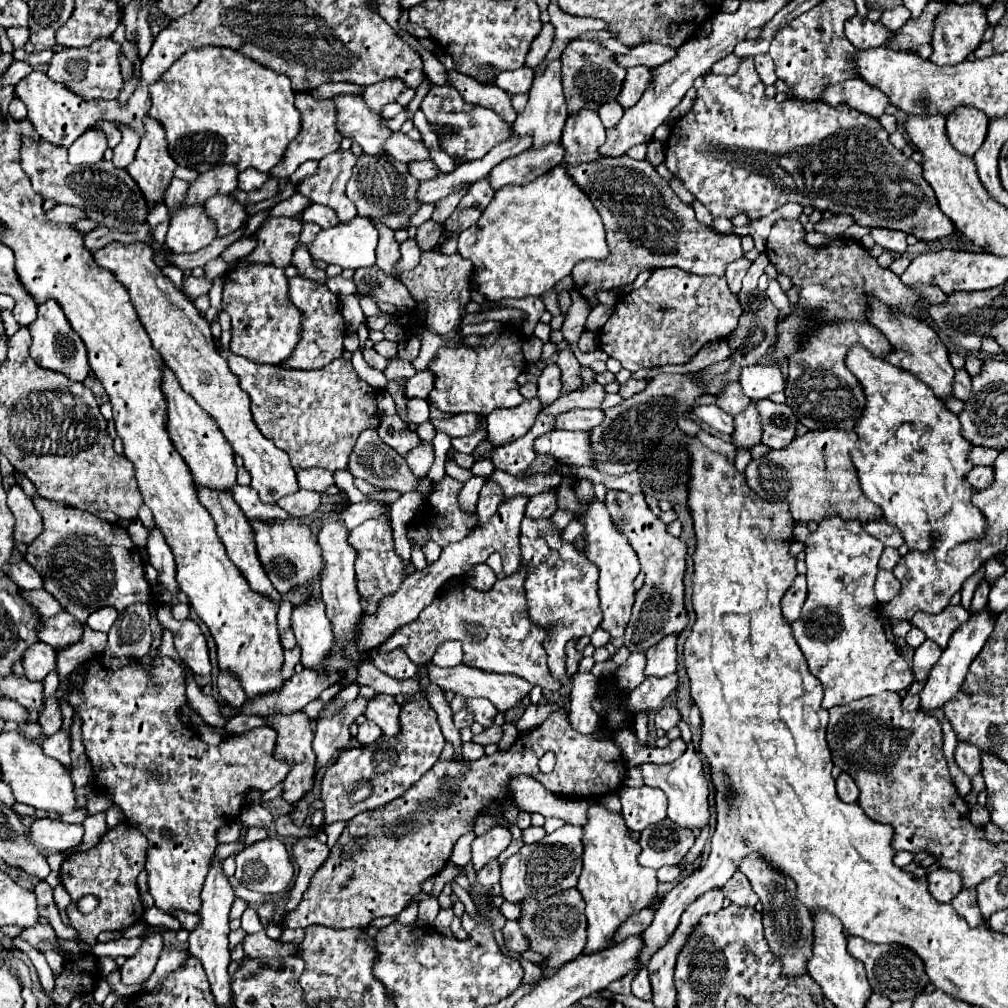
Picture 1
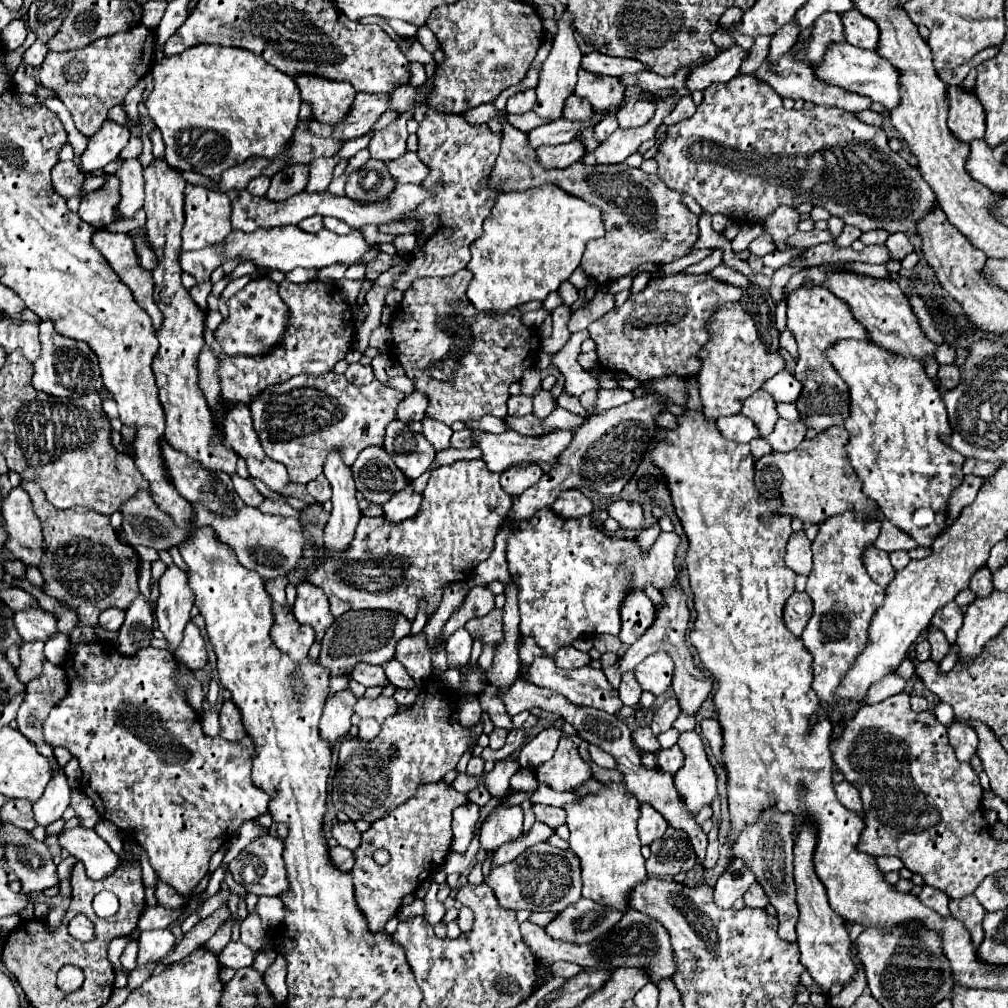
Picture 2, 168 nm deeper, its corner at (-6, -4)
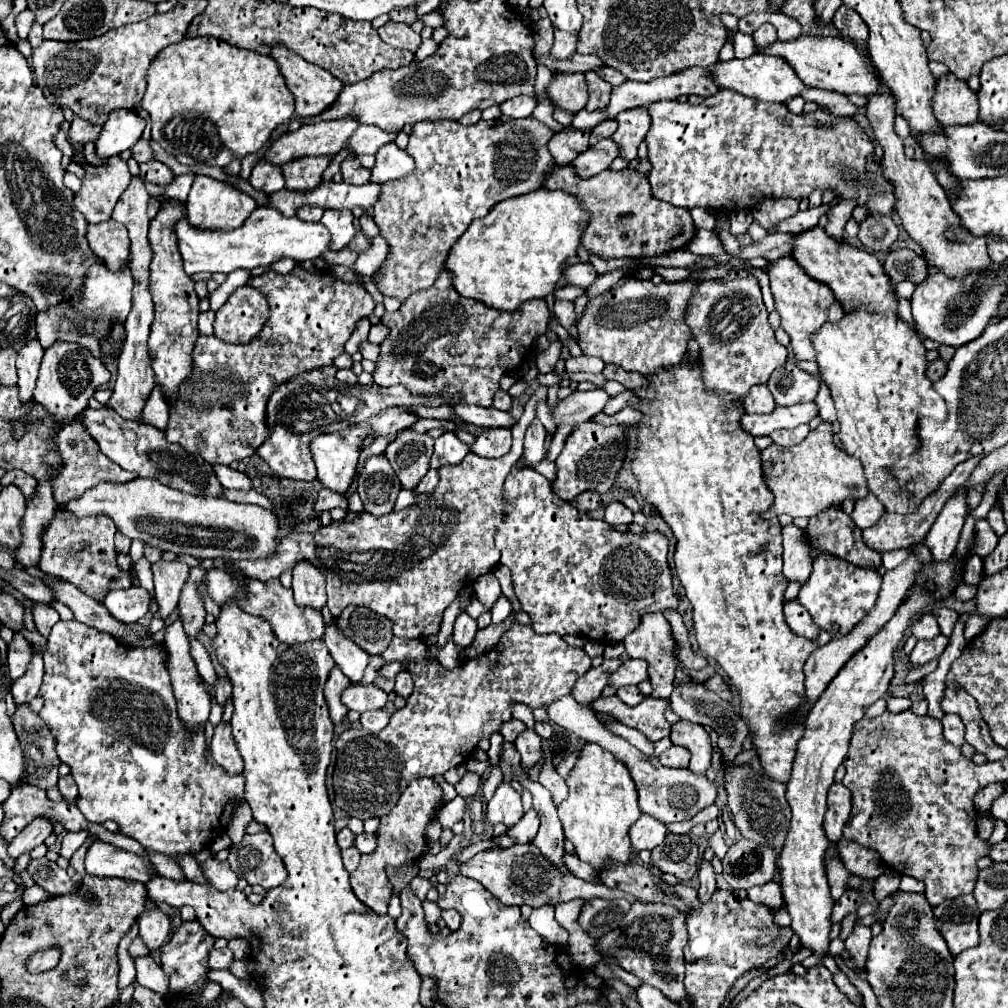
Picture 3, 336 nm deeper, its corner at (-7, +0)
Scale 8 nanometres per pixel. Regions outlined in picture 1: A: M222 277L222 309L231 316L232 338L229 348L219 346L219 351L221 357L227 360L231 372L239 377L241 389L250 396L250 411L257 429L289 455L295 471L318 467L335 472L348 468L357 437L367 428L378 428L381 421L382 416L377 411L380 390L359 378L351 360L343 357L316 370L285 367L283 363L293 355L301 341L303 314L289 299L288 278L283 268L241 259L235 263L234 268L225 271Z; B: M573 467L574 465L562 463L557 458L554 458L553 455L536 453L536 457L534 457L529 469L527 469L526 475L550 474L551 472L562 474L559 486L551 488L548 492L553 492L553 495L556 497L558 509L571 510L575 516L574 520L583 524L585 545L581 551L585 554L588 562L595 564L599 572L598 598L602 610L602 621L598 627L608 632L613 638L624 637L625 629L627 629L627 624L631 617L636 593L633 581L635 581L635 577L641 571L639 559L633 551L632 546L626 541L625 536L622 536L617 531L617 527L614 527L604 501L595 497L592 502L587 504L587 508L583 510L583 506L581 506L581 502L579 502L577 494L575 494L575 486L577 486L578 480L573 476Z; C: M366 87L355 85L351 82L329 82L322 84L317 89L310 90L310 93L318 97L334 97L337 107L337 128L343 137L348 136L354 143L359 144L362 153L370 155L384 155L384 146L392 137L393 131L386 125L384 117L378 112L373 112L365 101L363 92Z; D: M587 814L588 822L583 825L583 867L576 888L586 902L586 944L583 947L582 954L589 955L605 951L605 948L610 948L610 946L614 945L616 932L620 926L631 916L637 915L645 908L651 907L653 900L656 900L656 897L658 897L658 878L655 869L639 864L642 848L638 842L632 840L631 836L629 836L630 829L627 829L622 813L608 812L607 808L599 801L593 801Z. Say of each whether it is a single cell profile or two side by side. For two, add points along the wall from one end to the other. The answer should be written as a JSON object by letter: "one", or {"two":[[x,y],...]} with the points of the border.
{"A":{"two":[[227,348],[252,361],[282,364]]},"B":"one","C":{"two":[[362,95],[338,93],[333,96]]},"D":"one"}

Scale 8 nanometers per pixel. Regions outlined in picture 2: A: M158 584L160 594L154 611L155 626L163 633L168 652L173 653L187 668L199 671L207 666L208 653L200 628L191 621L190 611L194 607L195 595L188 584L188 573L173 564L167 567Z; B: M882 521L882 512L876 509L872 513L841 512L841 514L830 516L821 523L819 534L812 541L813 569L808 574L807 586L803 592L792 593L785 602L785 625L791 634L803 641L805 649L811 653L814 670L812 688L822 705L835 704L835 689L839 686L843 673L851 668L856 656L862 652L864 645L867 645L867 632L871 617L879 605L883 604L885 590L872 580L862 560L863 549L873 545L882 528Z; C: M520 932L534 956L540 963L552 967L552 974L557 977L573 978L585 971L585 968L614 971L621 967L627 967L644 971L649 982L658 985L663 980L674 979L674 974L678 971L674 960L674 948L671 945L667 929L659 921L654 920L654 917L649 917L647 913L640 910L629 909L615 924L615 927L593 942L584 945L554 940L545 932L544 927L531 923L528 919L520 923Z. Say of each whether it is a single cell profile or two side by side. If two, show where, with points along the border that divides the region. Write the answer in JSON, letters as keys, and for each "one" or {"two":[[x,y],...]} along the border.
{"A":{"two":[[190,621],[183,628],[182,640],[173,654]]},"B":{"two":[[803,591],[811,600],[812,612],[802,629],[800,637]]},"C":{"two":[[552,966],[554,962],[565,960],[585,967]]}}

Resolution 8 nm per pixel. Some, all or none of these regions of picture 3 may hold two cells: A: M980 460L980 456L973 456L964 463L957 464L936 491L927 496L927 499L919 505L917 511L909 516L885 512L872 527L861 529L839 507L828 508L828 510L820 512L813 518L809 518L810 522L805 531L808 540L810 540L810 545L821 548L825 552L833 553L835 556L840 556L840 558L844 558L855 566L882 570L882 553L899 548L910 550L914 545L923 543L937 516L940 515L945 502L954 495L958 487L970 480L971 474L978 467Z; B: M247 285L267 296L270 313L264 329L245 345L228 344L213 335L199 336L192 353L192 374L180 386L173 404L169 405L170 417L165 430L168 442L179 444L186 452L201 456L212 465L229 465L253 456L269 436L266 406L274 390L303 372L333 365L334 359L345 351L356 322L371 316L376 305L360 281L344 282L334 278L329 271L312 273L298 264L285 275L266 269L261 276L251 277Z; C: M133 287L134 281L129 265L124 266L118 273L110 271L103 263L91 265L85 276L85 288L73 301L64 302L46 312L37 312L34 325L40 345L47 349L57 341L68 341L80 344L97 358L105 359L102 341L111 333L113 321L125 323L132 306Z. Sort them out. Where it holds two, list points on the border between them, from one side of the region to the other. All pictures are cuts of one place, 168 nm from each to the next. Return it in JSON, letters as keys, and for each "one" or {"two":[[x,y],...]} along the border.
{"A":{"two":[[863,529],[863,541],[869,547],[873,547],[881,553]]},"B":"one","C":"one"}

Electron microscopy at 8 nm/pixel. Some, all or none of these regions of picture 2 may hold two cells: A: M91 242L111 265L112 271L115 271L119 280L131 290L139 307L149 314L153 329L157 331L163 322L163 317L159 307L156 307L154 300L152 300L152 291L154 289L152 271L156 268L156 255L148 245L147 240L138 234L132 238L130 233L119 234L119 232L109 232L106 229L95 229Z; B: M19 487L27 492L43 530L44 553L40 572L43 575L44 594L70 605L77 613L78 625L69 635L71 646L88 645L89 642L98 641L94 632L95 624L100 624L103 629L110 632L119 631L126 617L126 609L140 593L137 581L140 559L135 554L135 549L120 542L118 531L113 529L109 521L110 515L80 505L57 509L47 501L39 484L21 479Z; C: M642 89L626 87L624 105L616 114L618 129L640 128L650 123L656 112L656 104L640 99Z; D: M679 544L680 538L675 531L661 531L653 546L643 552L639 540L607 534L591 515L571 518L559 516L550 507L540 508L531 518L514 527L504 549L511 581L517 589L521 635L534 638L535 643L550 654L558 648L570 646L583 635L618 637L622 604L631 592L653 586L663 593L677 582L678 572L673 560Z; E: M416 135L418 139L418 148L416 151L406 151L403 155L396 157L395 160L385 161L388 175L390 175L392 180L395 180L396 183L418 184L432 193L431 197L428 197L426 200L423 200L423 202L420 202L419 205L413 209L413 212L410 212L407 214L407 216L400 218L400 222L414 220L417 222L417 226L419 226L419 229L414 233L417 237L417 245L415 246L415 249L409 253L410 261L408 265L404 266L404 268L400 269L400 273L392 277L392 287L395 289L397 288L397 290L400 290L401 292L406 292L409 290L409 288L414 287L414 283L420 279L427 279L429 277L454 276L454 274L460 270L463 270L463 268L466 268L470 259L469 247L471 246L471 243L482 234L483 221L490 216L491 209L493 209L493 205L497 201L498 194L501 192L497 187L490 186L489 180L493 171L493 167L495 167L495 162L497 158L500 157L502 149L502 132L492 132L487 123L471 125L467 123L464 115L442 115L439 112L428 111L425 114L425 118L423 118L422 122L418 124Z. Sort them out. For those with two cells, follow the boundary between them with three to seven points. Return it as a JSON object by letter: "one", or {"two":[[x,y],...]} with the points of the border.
{"A":{"two":[[133,238],[131,241],[138,264],[143,269],[151,272]]},"B":{"two":[[125,610],[116,606],[109,607],[97,618],[98,623]]},"C":"one","D":"one","E":{"two":[[416,151],[416,156],[427,169],[427,174],[420,181],[420,184]]}}

